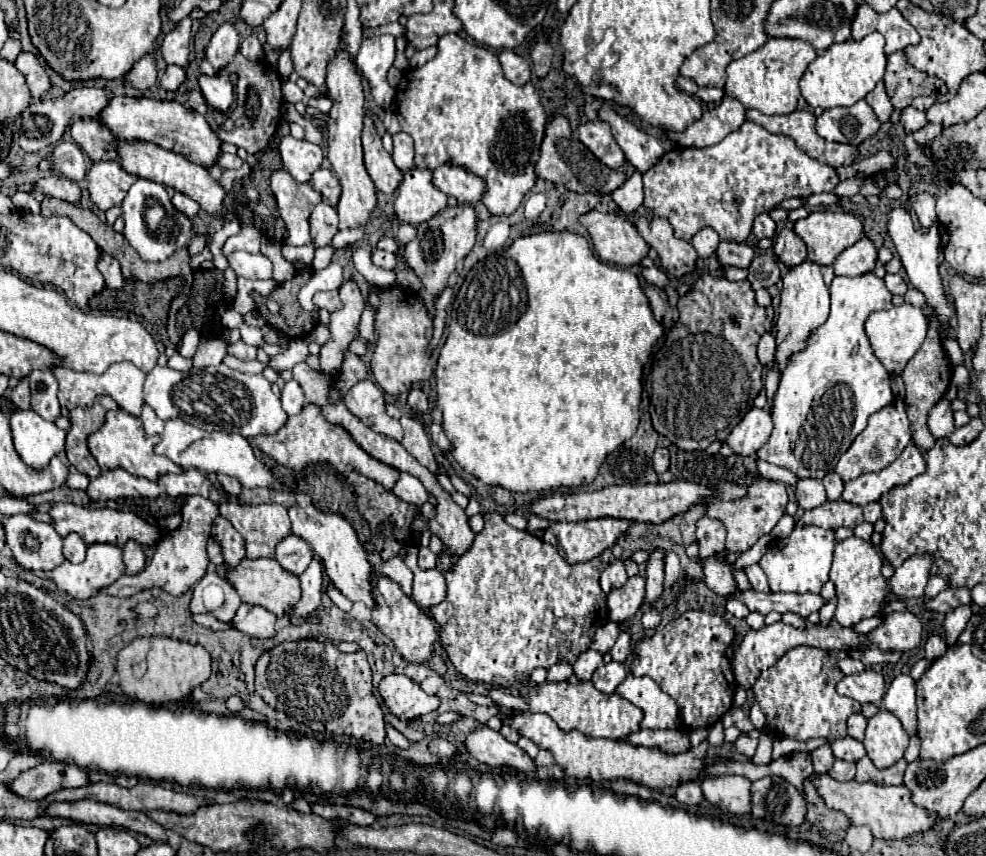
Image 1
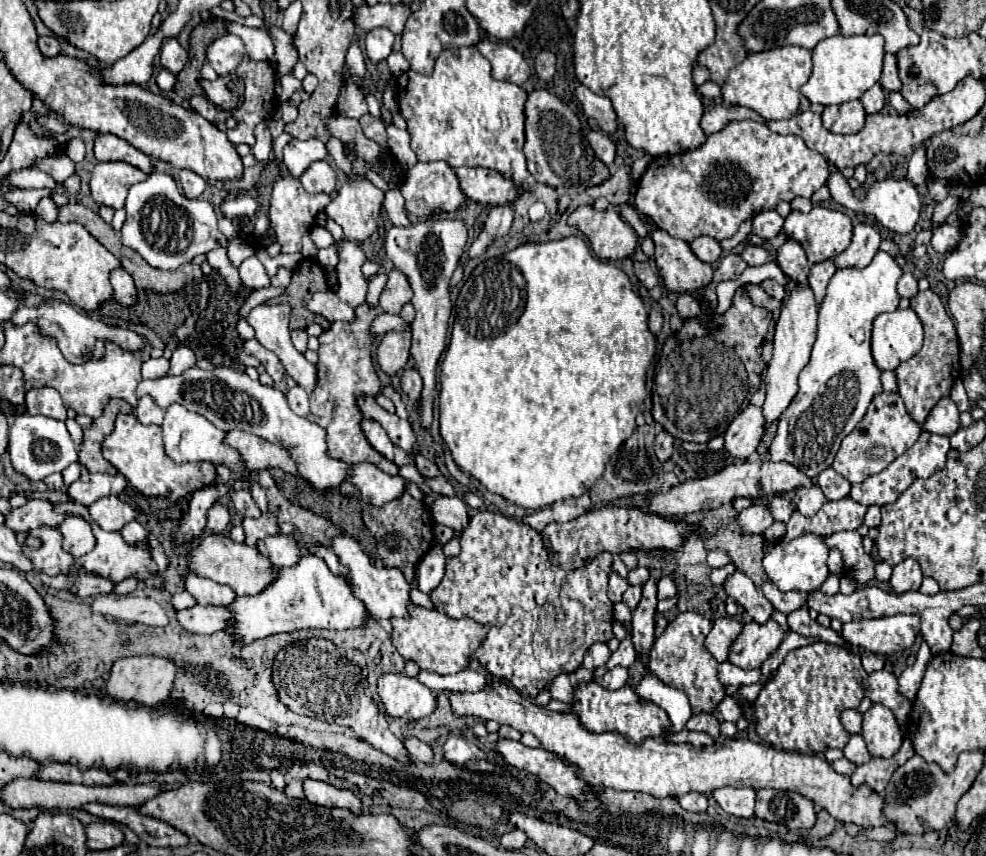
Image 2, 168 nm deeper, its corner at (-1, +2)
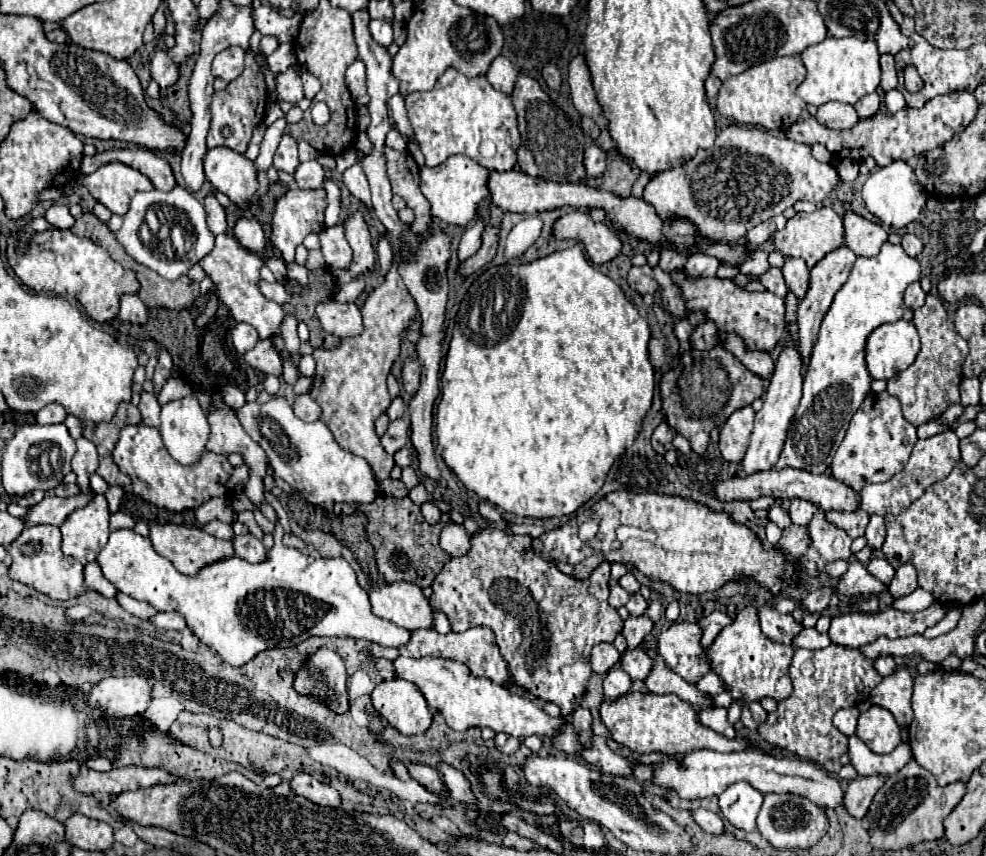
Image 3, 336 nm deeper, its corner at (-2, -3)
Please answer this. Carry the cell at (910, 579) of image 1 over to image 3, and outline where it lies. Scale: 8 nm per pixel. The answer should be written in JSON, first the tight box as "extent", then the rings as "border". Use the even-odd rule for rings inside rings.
{"extent":[889,564,917,598],"border":[[[903,564],[897,568],[891,584],[889,584],[889,592],[893,598],[901,598],[911,594],[917,588],[917,570],[913,564]]]}

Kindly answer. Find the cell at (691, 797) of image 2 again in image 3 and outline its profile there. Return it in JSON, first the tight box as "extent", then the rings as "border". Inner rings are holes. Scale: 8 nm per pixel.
{"extent":[693,810,725,836],"border":[[[695,810],[695,812],[693,812],[693,818],[695,818],[695,822],[697,822],[707,834],[721,836],[721,834],[725,832],[723,820],[721,820],[719,814],[715,814],[715,812],[709,812],[709,810]]]}

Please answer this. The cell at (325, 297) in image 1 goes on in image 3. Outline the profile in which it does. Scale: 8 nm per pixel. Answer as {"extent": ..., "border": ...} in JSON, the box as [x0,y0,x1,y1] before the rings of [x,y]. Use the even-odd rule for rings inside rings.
{"extent":[317,302,363,336],"border":[[[323,302],[317,306],[317,318],[323,330],[333,336],[357,336],[363,332],[361,312],[353,302]]]}

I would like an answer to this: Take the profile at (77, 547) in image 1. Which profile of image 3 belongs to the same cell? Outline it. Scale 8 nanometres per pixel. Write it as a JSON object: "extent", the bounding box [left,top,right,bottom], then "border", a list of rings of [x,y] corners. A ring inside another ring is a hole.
{"extent":[61,494,109,564],"border":[[[103,494],[95,496],[87,506],[77,508],[61,524],[63,554],[73,556],[81,564],[93,562],[109,538],[109,508]]]}

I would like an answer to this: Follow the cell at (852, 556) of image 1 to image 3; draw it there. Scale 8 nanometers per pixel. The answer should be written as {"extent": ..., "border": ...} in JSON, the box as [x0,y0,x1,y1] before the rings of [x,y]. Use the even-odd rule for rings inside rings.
{"extent":[809,510,851,562],"border":[[[817,510],[815,516],[809,522],[809,536],[811,536],[811,546],[819,552],[819,556],[827,562],[835,560],[847,560],[851,556],[851,536],[837,528],[835,524],[827,522],[825,512]]]}

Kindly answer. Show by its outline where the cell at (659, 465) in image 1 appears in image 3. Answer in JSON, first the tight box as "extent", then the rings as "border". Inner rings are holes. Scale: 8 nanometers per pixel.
{"extent":[651,422,673,454],"border":[[[661,422],[661,424],[655,428],[653,436],[651,436],[653,450],[655,450],[657,454],[665,454],[665,452],[671,448],[671,440],[673,440],[673,432],[671,432],[669,424],[667,424],[667,422]]]}

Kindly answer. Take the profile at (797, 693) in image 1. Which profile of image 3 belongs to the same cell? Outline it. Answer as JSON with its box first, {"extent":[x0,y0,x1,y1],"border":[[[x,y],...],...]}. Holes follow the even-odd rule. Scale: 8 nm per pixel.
{"extent":[759,644,883,774],"border":[[[829,644],[821,650],[797,648],[791,662],[793,694],[779,702],[777,710],[759,726],[759,734],[773,746],[785,748],[803,760],[811,760],[831,774],[841,770],[841,754],[847,752],[847,736],[833,726],[833,716],[841,708],[857,706],[883,678],[873,668],[873,660],[857,648]]]}

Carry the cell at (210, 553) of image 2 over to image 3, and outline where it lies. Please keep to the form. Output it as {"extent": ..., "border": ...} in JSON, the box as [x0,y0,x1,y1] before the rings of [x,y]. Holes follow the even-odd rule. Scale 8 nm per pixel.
{"extent":[149,524,233,574],"border":[[[151,524],[149,540],[151,540],[155,552],[169,558],[181,574],[197,574],[199,568],[207,566],[207,562],[217,562],[219,558],[233,556],[233,546],[229,540],[219,540],[219,538],[203,532],[197,526],[187,528],[187,526],[177,526],[177,524]]]}

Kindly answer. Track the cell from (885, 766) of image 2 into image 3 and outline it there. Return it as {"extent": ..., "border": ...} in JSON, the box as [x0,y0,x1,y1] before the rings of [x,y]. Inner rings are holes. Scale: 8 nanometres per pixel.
{"extent":[845,776,885,818],"border":[[[859,776],[855,780],[849,782],[849,788],[845,790],[845,810],[853,816],[853,818],[863,818],[871,806],[871,800],[875,796],[875,792],[885,784],[883,776]]]}

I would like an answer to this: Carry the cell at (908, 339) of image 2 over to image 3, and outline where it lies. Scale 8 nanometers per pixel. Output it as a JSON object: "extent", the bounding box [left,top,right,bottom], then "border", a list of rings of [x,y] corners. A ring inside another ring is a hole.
{"extent":[865,320,919,380],"border":[[[897,320],[875,328],[865,344],[867,372],[875,380],[889,380],[909,368],[919,352],[919,336],[913,322]]]}

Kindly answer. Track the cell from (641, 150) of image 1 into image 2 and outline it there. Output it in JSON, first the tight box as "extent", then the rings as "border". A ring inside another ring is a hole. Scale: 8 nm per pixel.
{"extent":[576,85,618,133],"border":[[[578,85],[576,97],[578,97],[580,105],[582,105],[582,111],[584,111],[588,117],[594,117],[596,123],[598,123],[598,127],[600,127],[602,131],[606,131],[606,133],[616,131],[616,127],[618,127],[618,117],[616,117],[616,113],[614,113],[612,103],[610,103],[608,97],[596,95],[596,93],[592,93],[588,87],[584,87],[584,85]]]}

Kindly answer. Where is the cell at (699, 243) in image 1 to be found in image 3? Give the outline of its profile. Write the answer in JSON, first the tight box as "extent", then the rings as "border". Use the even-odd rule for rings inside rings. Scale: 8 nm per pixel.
{"extent":[683,254,719,278],"border":[[[691,254],[683,270],[689,278],[703,278],[703,276],[715,276],[717,268],[719,262],[715,262],[715,258],[707,258],[707,254]]]}

